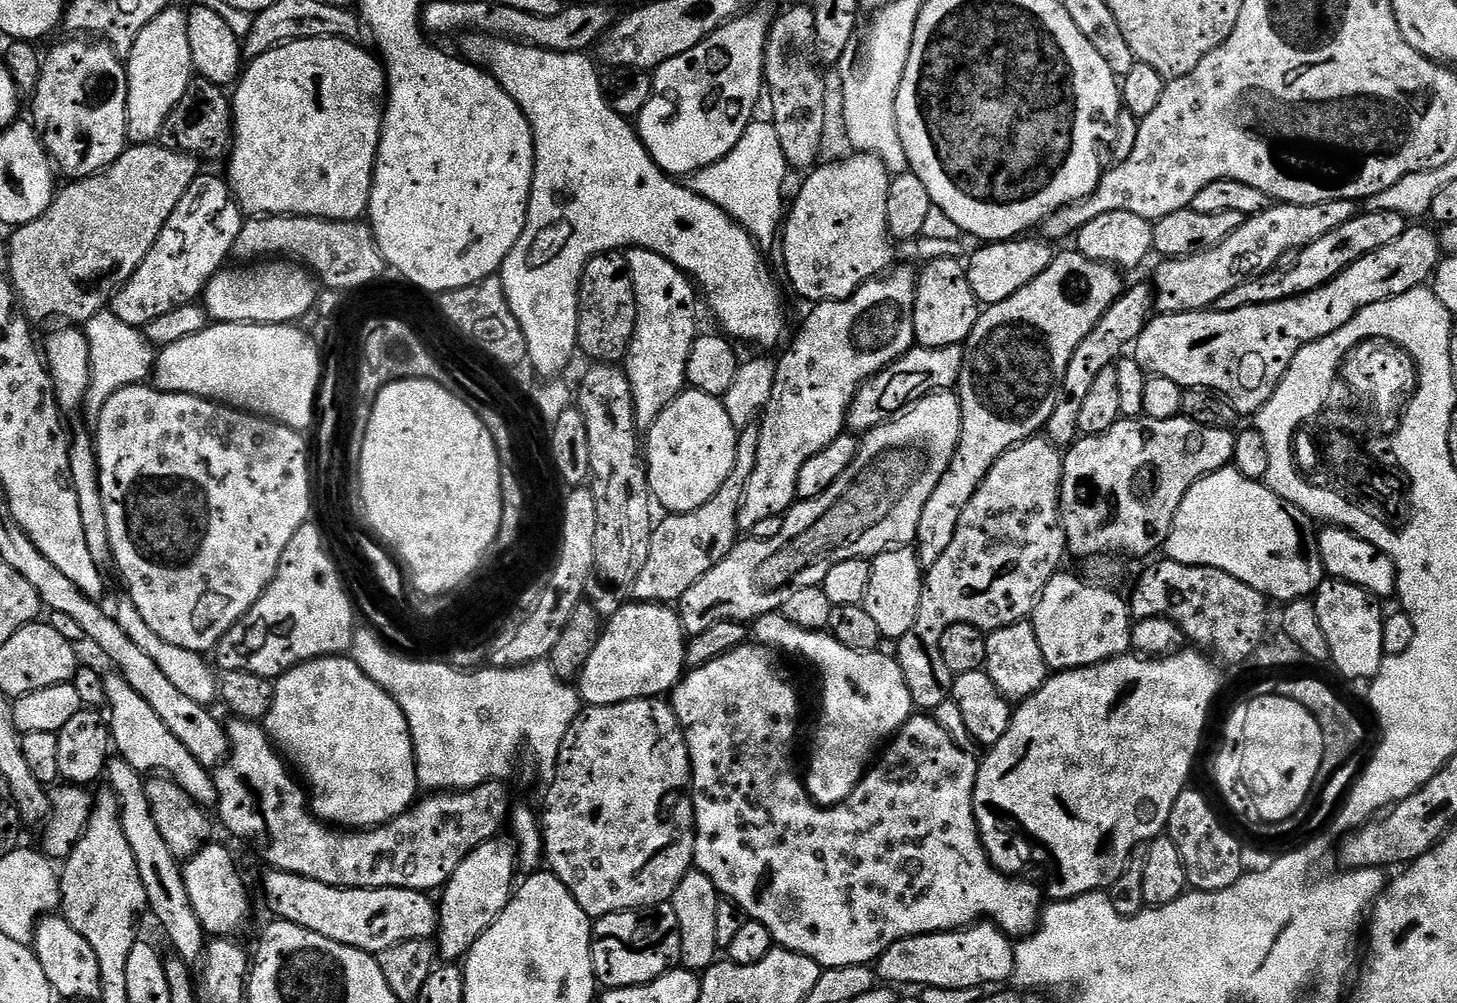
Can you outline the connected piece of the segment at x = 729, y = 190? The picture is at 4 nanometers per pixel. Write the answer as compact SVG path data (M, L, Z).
M753 122L748 125L742 138L738 138L738 146L734 146L730 154L710 166L699 168L690 177L692 191L714 202L714 206L721 208L731 220L737 220L764 250L768 250L775 240L777 243L782 217L786 212L785 169L768 168L768 144L770 148L769 125Z

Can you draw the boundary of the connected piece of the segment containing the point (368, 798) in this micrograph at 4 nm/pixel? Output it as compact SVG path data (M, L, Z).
M341 654L338 656L321 656L319 660L308 660L305 664L300 664L298 667L284 673L275 681L275 686L274 706L270 710L270 714L264 717L262 727L268 733L268 737L272 739L273 744L286 757L287 763L293 769L300 768L301 773L299 772L299 775L306 781L306 788L310 793L312 815L317 816L325 824L335 826L340 830L367 830L369 828L379 828L381 824L398 818L416 803L418 799L416 755L412 745L412 735L408 729L408 720L404 717L404 711L398 706L398 702L394 702L392 695L386 690L382 690L382 686L378 686L378 682L374 682L369 678L357 666L355 659Z

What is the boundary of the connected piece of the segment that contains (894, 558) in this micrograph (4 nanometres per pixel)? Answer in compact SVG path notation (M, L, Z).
M912 546L889 548L871 561L870 586L866 590L864 609L878 626L885 641L898 642L914 626L918 618L918 606L922 602L925 569L920 567L920 558Z

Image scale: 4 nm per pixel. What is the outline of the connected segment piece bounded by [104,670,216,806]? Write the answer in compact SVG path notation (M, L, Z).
M115 670L109 673L104 676L106 719L111 743L115 751L116 748L120 751L117 752L119 759L130 762L130 766L134 766L134 770L141 774L168 777L182 786L182 790L186 790L186 794L190 794L190 798L194 798L201 806L215 805L216 781L213 773L203 768L198 758L194 758L194 754L190 754L190 750L186 750L186 746L178 742L178 738L174 738L170 726L166 726L162 718L158 718L158 714L150 707L150 702L146 702L146 698L142 698L142 694L138 694L138 690L134 690L134 686L130 686L124 676Z

